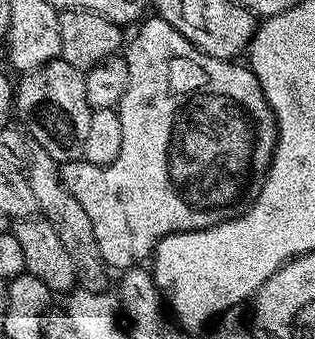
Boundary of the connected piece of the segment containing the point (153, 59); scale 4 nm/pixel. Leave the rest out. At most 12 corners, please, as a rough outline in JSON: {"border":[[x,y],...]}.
{"border":[[163,18],[124,46],[120,156],[66,164],[107,267],[245,214],[278,125]]}

